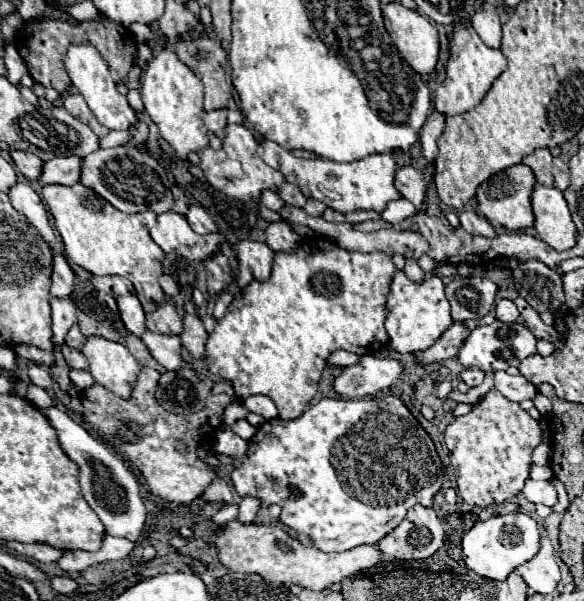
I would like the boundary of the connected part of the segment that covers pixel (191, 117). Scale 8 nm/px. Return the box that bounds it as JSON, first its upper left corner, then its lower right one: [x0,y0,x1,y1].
[141,49,209,159]

